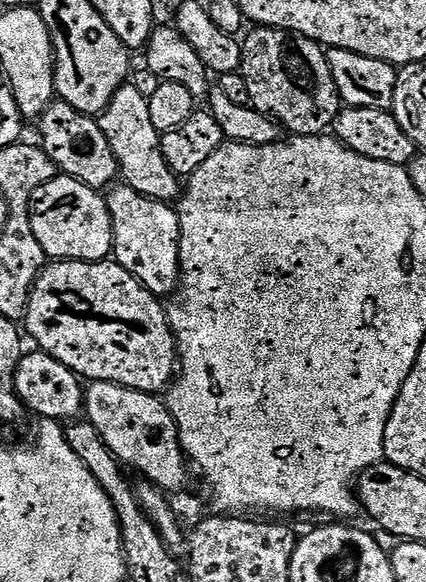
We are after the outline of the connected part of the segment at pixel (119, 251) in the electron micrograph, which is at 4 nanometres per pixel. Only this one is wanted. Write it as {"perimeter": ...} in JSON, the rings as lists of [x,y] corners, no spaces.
{"perimeter":[[[123,183],[117,184],[106,200],[112,212],[112,252],[116,264],[130,271],[154,296],[171,298],[180,284],[179,212],[169,202],[150,199]]]}

